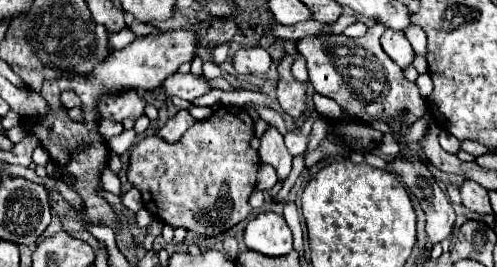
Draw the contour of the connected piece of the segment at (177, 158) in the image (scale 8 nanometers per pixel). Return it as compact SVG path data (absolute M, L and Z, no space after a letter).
M220 106L210 118L188 128L180 142L168 144L158 136L146 136L130 150L128 182L140 190L144 208L172 228L186 228L196 236L218 236L242 222L252 206L248 202L260 156L250 146L254 120L240 106Z

